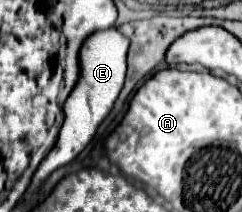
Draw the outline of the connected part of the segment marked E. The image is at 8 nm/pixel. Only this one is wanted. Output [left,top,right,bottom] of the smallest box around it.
[26,27,130,195]

